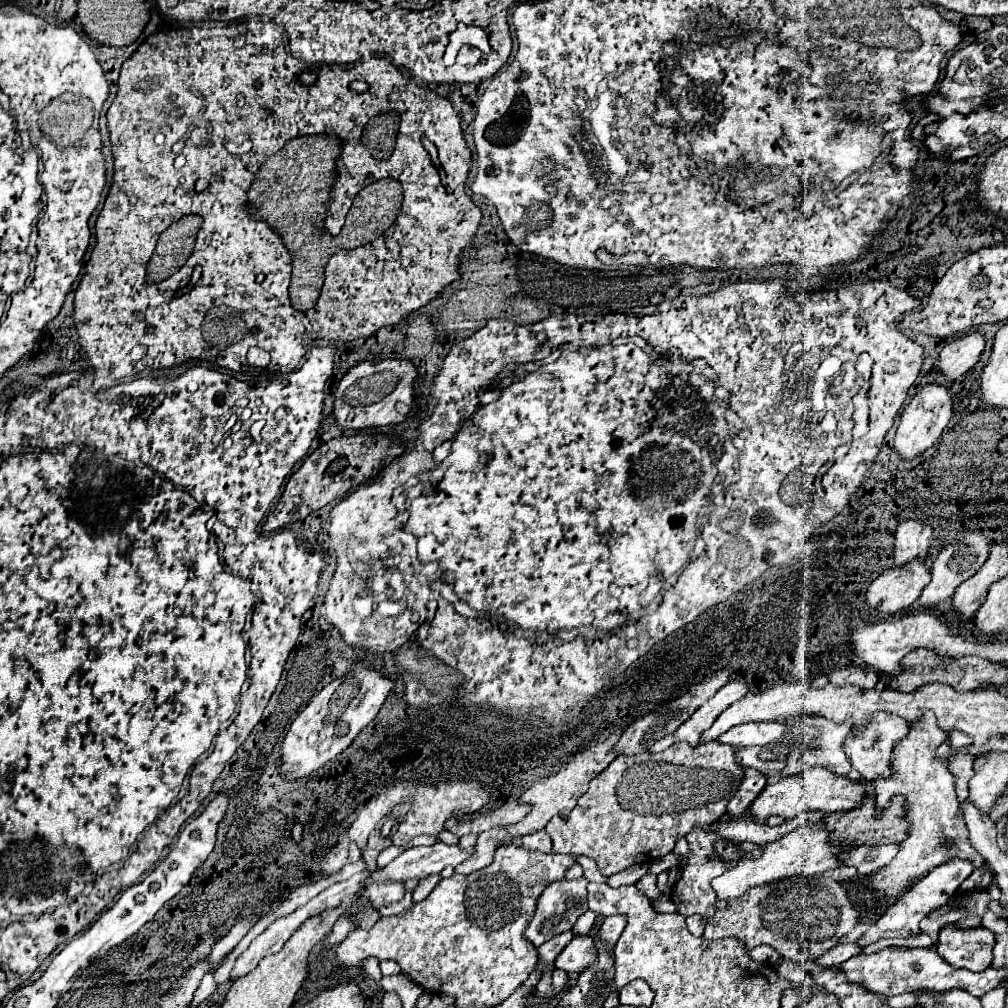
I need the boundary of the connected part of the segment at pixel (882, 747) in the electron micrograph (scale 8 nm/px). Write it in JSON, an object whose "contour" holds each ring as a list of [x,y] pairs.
{"contour":[[[876,713],[862,729],[852,729],[844,739],[844,753],[850,757],[852,767],[862,775],[866,781],[874,781],[880,775],[888,773],[890,757],[894,745],[908,733],[908,723],[902,717],[894,717],[890,713]]]}

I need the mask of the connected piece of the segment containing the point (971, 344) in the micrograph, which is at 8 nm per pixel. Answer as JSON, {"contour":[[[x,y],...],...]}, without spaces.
{"contour":[[[972,331],[952,339],[940,353],[940,373],[948,379],[964,375],[980,361],[984,347],[986,347],[986,337],[982,331]]]}

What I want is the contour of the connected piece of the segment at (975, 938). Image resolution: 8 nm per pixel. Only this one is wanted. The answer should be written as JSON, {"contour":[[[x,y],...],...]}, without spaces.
{"contour":[[[944,925],[938,933],[938,955],[956,969],[984,971],[992,963],[994,933],[984,927],[962,929],[960,925]]]}

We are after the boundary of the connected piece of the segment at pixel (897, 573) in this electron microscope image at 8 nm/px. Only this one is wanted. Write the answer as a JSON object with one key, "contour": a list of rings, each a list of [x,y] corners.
{"contour":[[[914,559],[902,567],[892,567],[878,575],[866,591],[866,603],[886,613],[900,611],[910,607],[928,583],[930,569],[926,561]]]}

